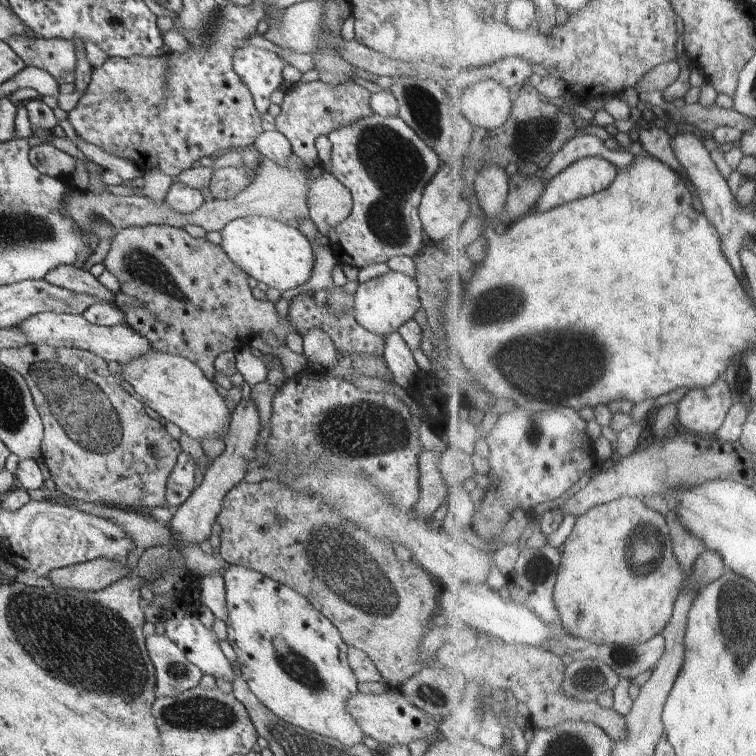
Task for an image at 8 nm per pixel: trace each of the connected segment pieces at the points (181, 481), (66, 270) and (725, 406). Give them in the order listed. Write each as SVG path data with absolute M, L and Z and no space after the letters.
M181 452L172 472L168 475L166 502L168 502L169 509L175 511L190 498L190 494L194 490L194 477L197 469L198 466L192 456Z
M62 264L46 273L45 279L53 285L59 286L76 294L90 294L98 300L113 302L115 294L104 287L90 271L77 268L74 265Z
M722 377L710 388L691 389L678 403L679 418L692 432L714 435L728 420L734 403L731 384Z

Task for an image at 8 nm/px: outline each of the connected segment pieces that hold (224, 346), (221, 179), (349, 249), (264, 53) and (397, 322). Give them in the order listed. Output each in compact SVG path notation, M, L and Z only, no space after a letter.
M162 223L124 228L112 239L103 263L106 270L118 279L120 292L134 300L125 312L125 324L145 336L144 340L148 340L153 349L191 360L208 380L214 380L214 362L220 354L236 353L256 335L270 332L284 340L290 332L296 333L288 317L278 316L274 303L258 300L252 295L247 274L226 256L221 246L206 237L194 237L183 227Z
M248 166L216 168L212 172L210 191L216 199L233 198L254 180L256 174L257 171Z
M374 113L354 124L340 126L327 137L332 143L332 174L350 191L353 202L350 216L328 234L329 247L338 264L362 270L374 264L388 262L393 256L416 258L425 252L431 252L418 208L425 186L442 165L436 153L399 116L388 118Z
M246 45L234 52L234 70L248 86L256 110L263 115L269 112L272 93L284 82L282 70L286 63L274 50Z
M390 269L384 276L372 278L368 282L359 283L354 295L352 306L353 317L356 322L383 338L396 332L403 324L414 319L416 310L420 308L418 279L410 278L402 272Z

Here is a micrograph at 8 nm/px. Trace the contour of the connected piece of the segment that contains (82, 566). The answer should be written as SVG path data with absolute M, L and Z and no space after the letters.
M97 558L50 571L46 584L66 590L98 592L124 578L128 570L129 568L122 566L120 562Z

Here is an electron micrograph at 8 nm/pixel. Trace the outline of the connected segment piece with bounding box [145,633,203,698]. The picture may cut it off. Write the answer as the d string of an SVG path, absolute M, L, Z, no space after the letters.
M165 634L145 638L150 665L154 668L156 697L176 696L200 684L203 674Z

